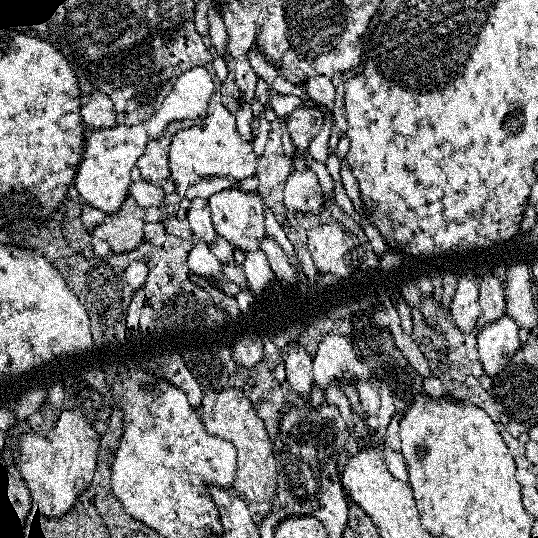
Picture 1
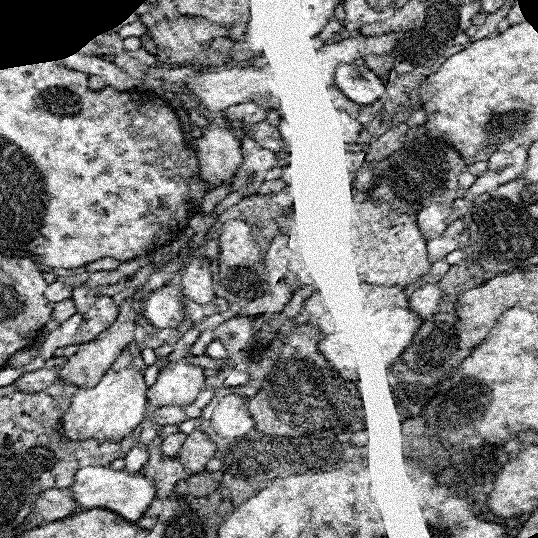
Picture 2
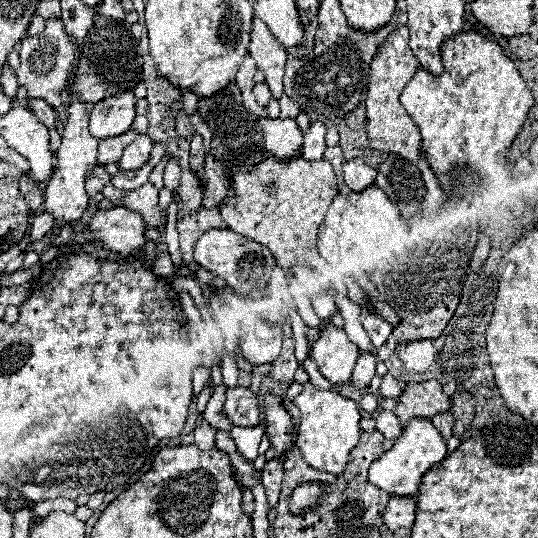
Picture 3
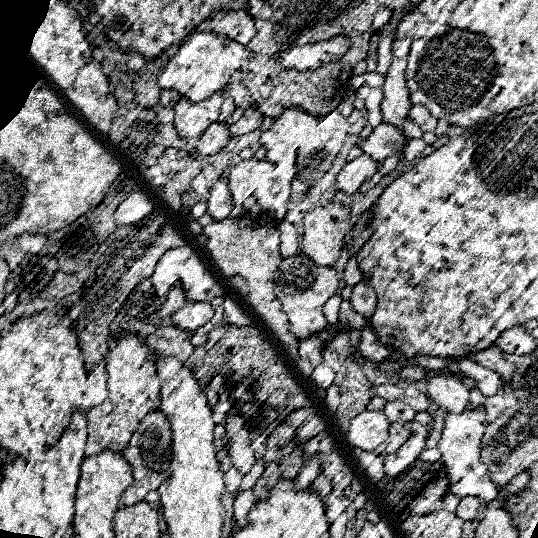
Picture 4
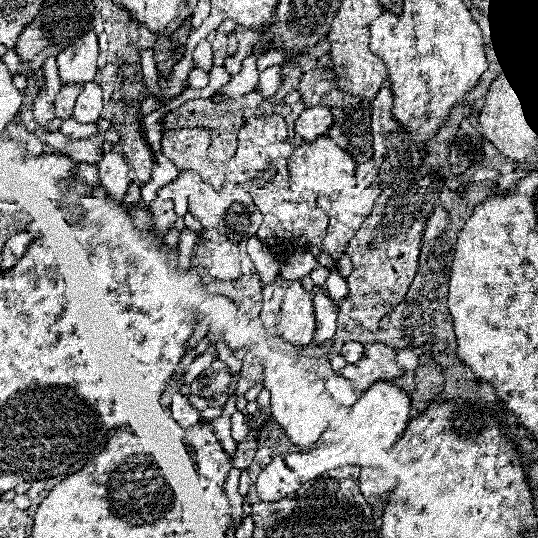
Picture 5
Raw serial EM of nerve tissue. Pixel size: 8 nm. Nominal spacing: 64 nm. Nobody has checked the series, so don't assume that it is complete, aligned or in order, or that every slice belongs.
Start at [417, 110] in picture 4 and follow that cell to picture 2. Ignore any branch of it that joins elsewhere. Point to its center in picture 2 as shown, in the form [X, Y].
[57, 292]

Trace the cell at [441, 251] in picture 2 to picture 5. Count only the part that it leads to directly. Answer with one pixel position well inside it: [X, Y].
[269, 81]

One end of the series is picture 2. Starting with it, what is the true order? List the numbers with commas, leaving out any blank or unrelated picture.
2, 3, 1, 5, 4

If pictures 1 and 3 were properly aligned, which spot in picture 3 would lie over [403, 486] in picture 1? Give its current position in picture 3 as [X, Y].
[254, 8]

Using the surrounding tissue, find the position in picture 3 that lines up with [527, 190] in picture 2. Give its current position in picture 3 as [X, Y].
[299, 46]

